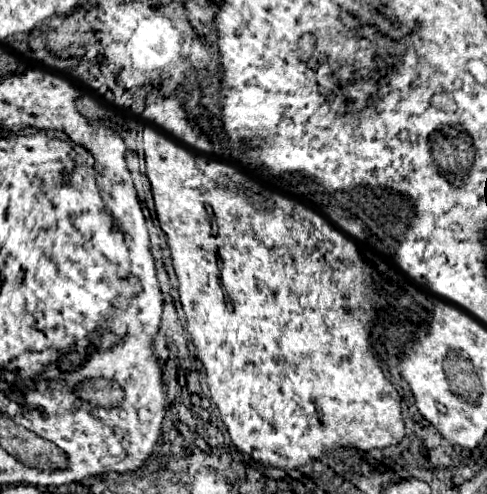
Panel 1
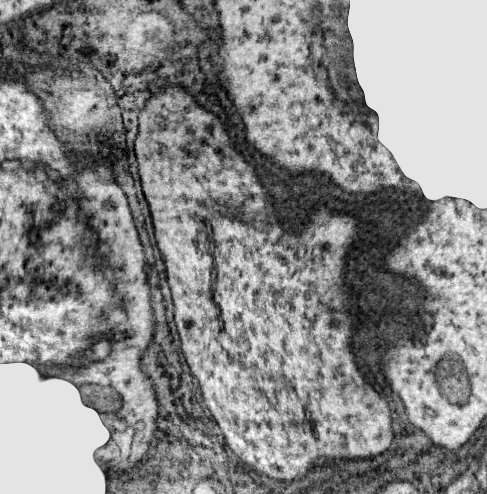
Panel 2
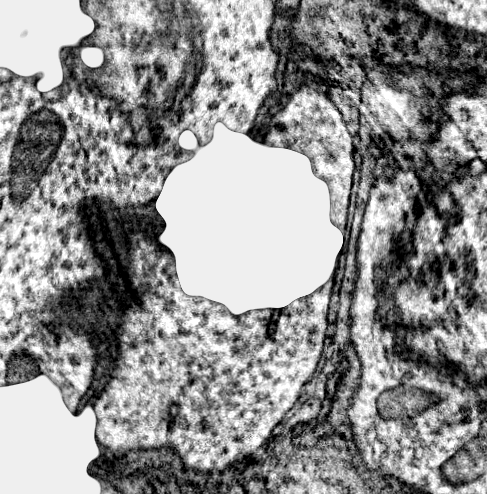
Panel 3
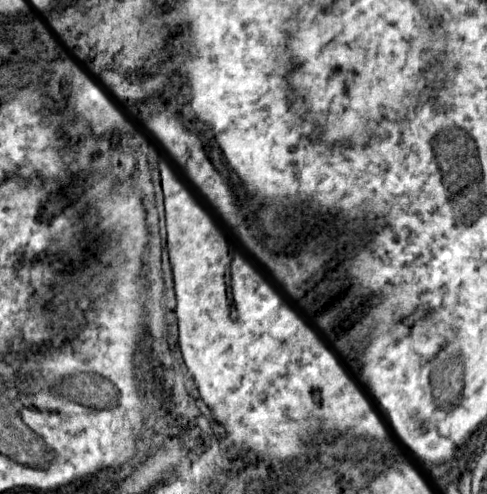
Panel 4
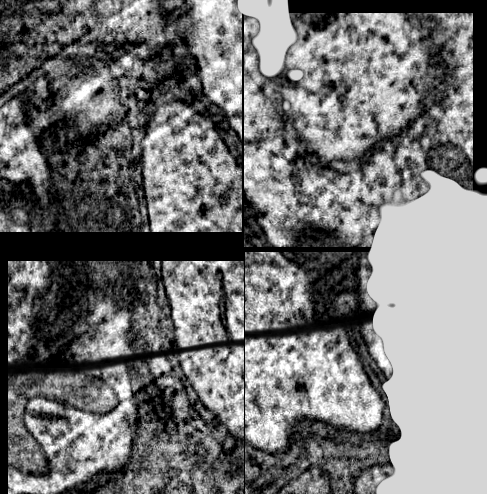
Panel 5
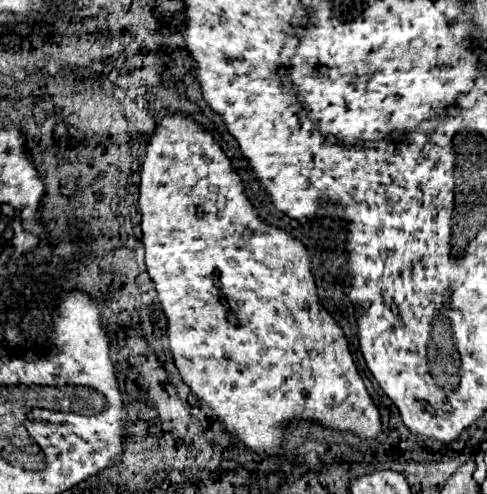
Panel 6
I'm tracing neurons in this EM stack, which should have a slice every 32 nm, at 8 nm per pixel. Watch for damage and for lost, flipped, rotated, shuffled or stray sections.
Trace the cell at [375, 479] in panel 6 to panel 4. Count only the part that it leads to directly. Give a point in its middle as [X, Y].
[404, 492]

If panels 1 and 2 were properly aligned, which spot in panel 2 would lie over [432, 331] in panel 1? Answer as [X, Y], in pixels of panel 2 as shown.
[429, 342]

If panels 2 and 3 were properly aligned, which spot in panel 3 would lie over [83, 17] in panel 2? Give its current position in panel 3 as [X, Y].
[379, 17]

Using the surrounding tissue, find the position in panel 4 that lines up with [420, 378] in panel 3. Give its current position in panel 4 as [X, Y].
[73, 365]

